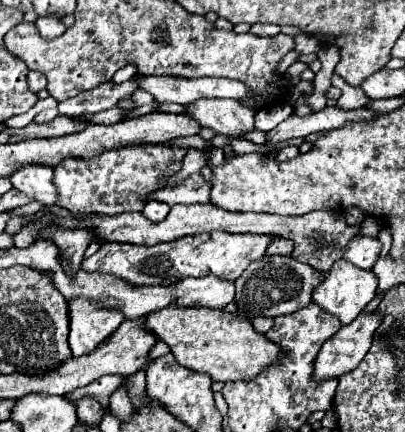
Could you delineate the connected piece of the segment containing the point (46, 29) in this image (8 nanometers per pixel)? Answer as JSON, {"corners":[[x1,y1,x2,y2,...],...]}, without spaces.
{"corners":[[54,16,40,17,36,21,36,26,45,39,51,40,65,32,64,24]]}

